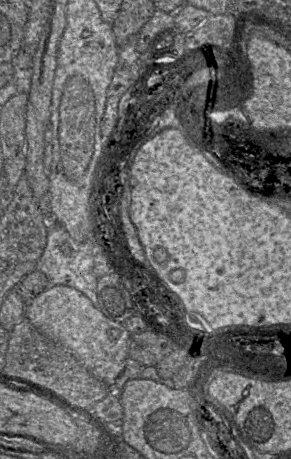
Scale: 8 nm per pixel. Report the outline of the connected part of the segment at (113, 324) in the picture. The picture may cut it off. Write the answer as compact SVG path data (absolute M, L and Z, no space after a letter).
M50 285L25 303L25 317L43 335L69 350L97 379L112 388L126 366L130 332L123 323L108 318L79 290Z

